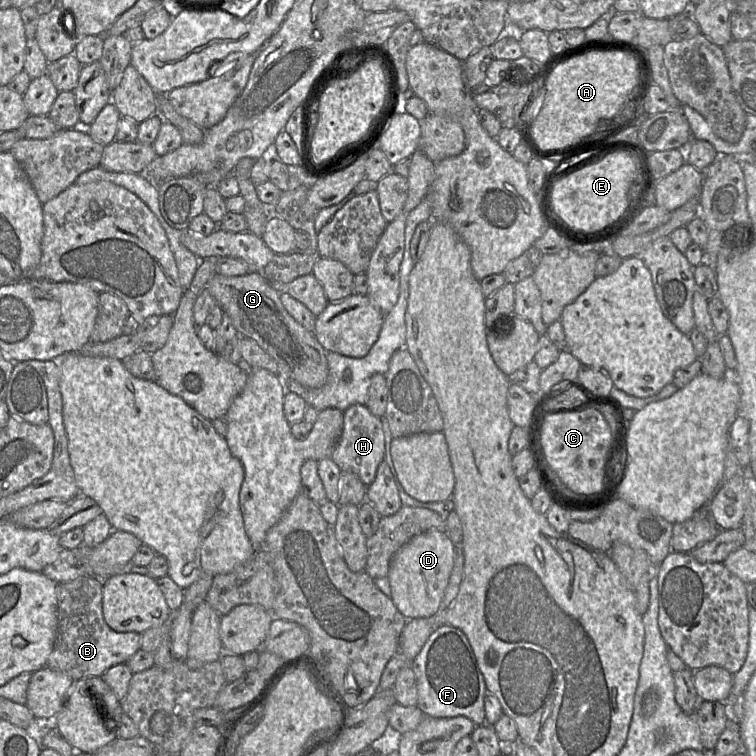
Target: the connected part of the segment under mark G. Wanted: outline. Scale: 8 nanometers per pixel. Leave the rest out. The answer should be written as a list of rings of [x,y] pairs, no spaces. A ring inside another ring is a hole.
[[[262,272],[239,276],[214,274],[206,288],[217,304],[230,317],[240,336],[258,343],[277,363],[277,376],[284,382],[294,380],[306,388],[320,388],[328,378],[327,351],[313,332],[299,324],[285,309],[280,291],[274,288]]]

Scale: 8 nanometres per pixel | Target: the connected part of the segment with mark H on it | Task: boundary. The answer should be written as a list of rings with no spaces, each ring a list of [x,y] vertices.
[[[363,404],[351,405],[343,414],[342,434],[331,459],[338,465],[341,472],[350,471],[354,473],[362,483],[368,486],[374,481],[377,468],[384,461],[385,440],[381,419],[373,415]]]

